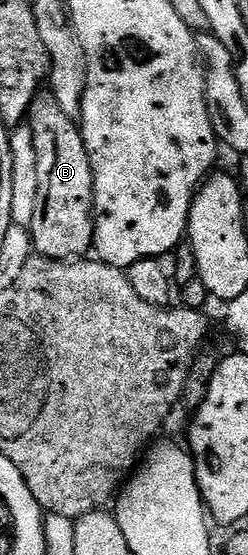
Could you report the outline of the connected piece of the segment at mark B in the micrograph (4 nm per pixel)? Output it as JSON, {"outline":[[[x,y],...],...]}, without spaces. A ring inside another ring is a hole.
{"outline":[[[41,91],[35,96],[25,121],[33,131],[33,147],[37,151],[37,212],[29,227],[34,252],[54,261],[86,258],[95,244],[95,180],[79,126],[57,107],[57,99],[50,91]]]}

